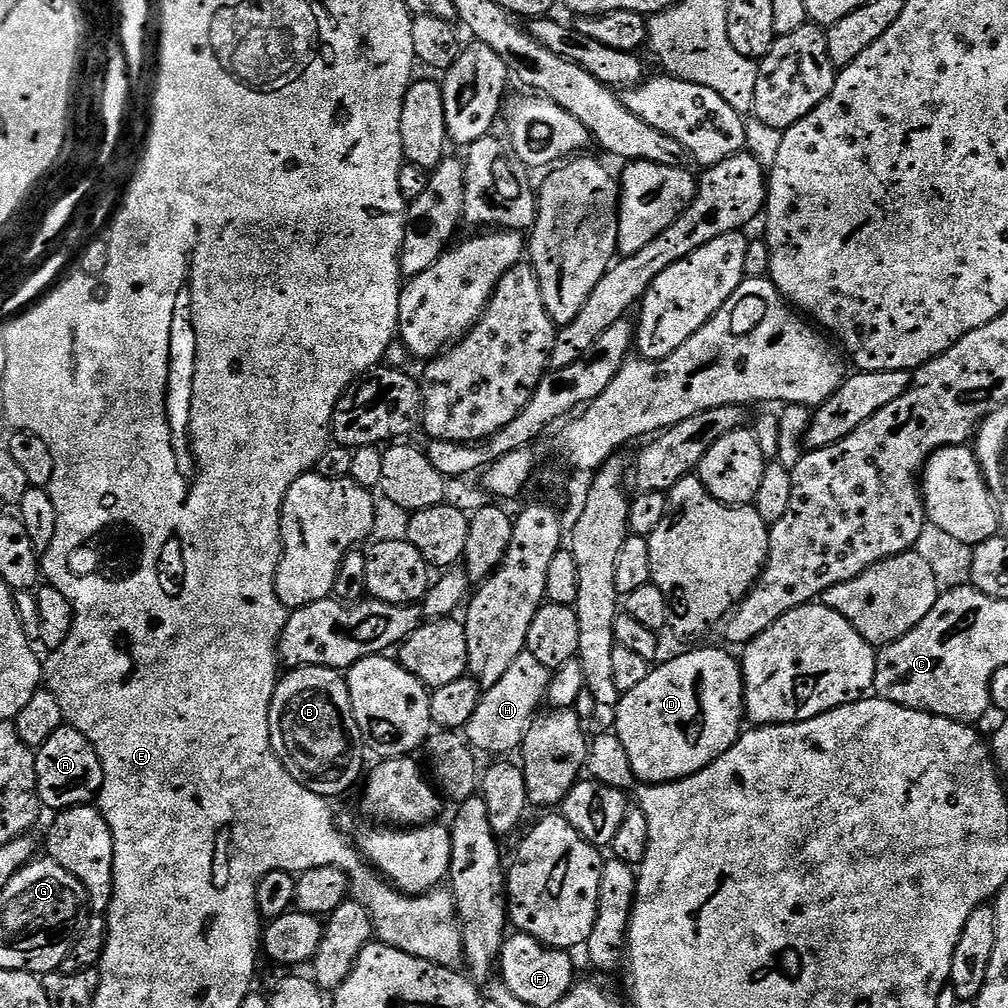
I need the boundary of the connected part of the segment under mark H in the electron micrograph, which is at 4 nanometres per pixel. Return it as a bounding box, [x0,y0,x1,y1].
[466,651,549,753]

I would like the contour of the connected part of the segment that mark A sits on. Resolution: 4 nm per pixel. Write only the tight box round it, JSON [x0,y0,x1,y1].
[36,727,104,810]

